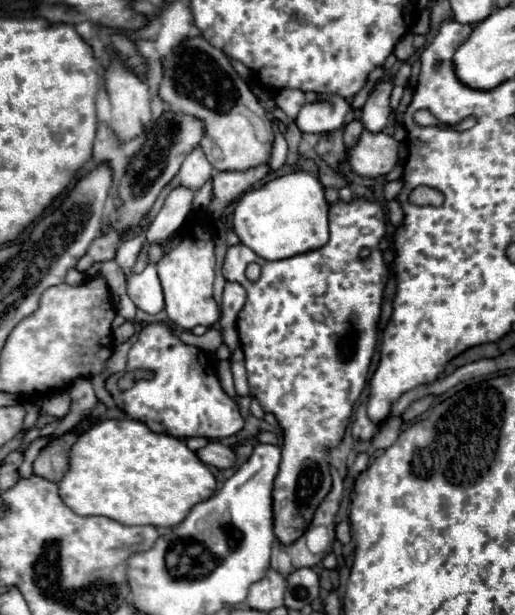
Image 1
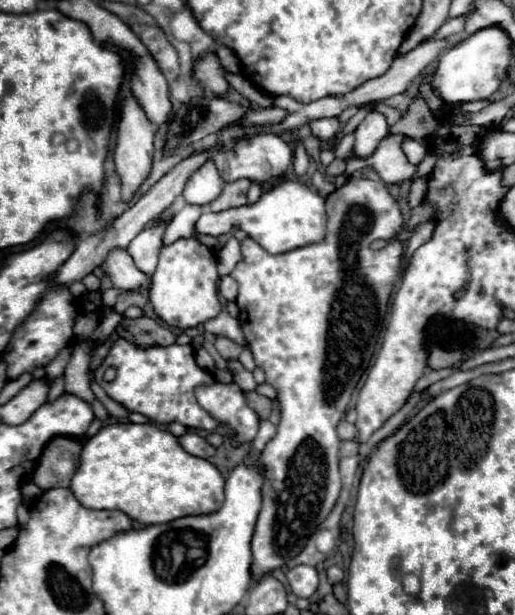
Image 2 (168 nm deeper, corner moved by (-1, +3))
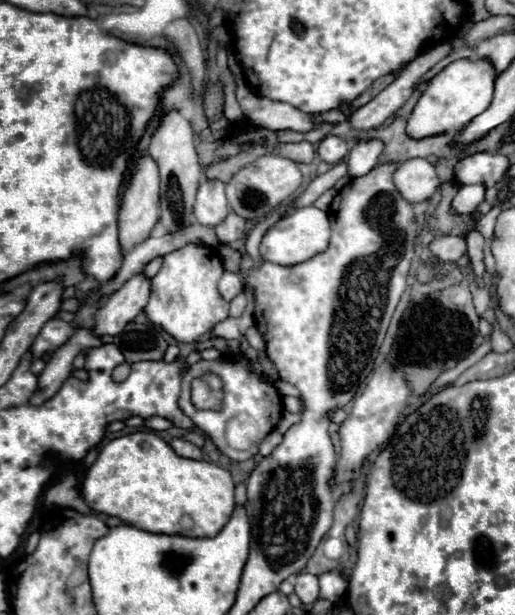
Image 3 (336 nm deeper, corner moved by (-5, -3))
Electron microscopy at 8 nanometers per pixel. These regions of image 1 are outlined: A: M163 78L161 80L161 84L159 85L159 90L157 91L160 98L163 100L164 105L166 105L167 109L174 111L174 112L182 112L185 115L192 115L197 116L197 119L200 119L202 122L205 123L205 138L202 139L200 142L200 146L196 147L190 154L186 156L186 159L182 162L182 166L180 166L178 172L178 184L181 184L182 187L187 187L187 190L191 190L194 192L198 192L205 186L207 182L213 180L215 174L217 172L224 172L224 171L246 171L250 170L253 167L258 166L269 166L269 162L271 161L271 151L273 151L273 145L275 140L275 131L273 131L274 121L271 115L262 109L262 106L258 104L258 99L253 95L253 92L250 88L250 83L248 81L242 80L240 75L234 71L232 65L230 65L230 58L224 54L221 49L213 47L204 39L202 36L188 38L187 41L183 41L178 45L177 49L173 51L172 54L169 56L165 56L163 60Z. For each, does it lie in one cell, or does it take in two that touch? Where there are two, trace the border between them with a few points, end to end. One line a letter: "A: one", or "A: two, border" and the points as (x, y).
A: two, border (200, 145), (205, 157), (216, 172)

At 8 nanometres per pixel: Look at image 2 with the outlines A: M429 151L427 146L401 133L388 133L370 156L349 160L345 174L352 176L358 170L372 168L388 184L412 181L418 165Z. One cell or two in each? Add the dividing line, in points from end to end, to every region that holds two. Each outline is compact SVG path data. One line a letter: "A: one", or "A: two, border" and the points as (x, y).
A: two, border (408, 137), (402, 144), (402, 150), (406, 158), (415, 165)

